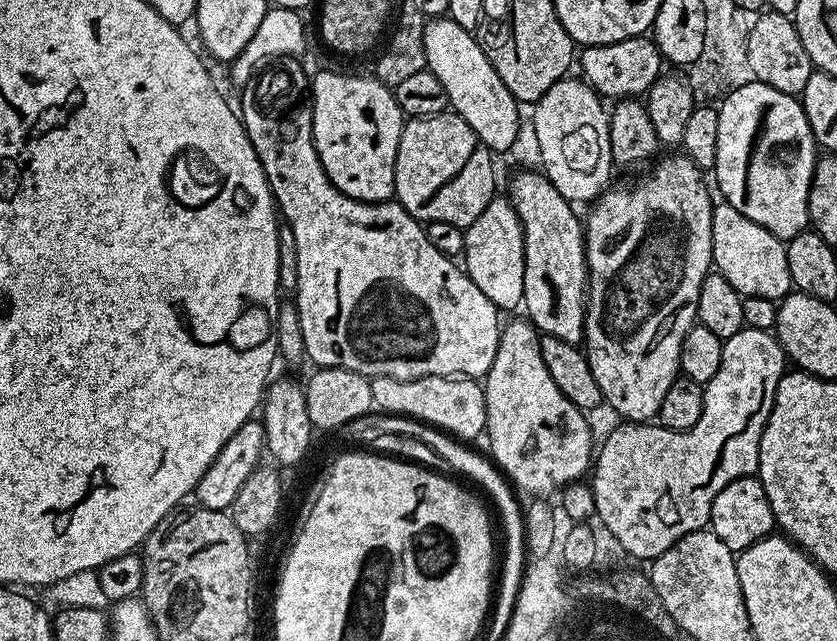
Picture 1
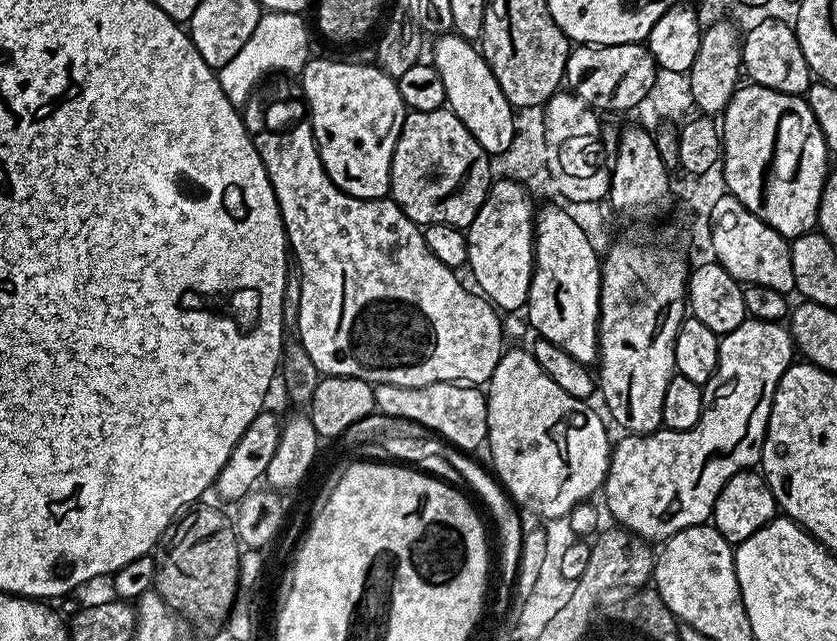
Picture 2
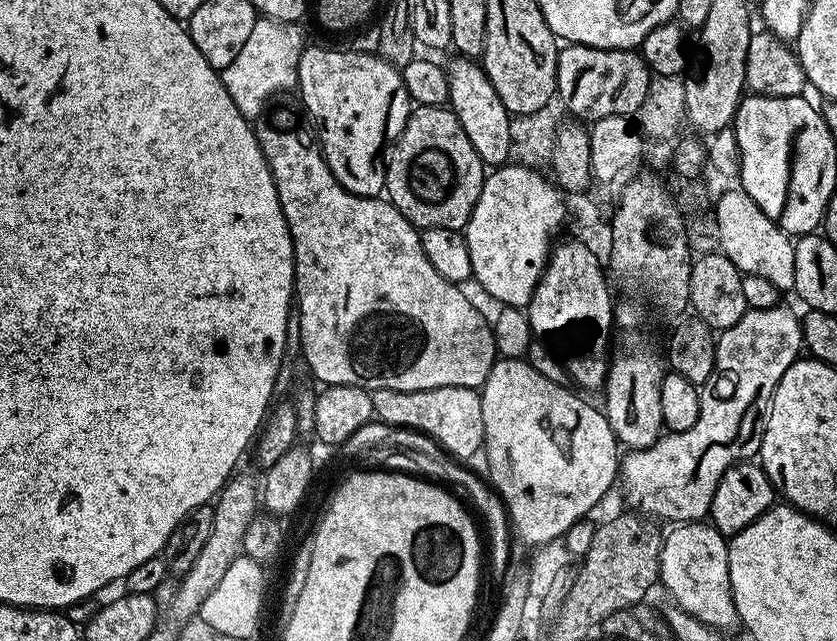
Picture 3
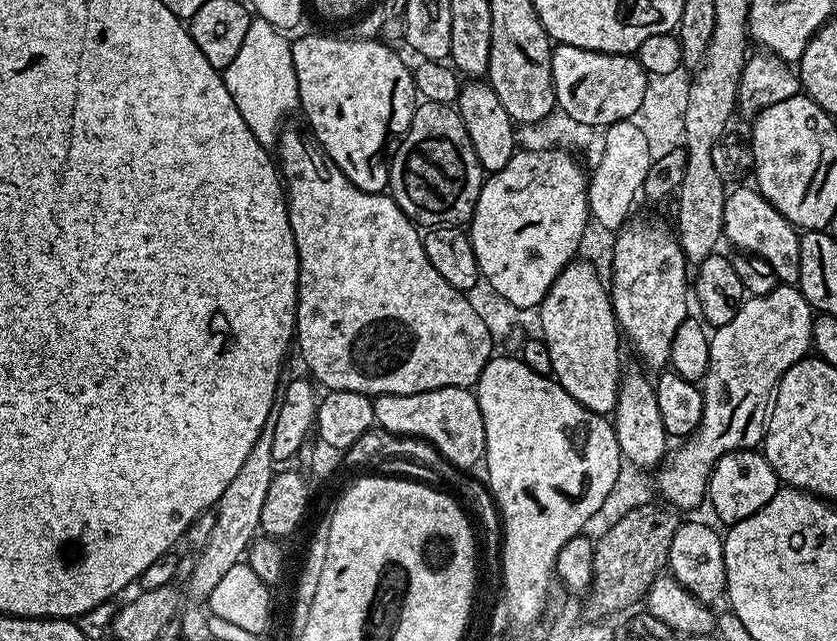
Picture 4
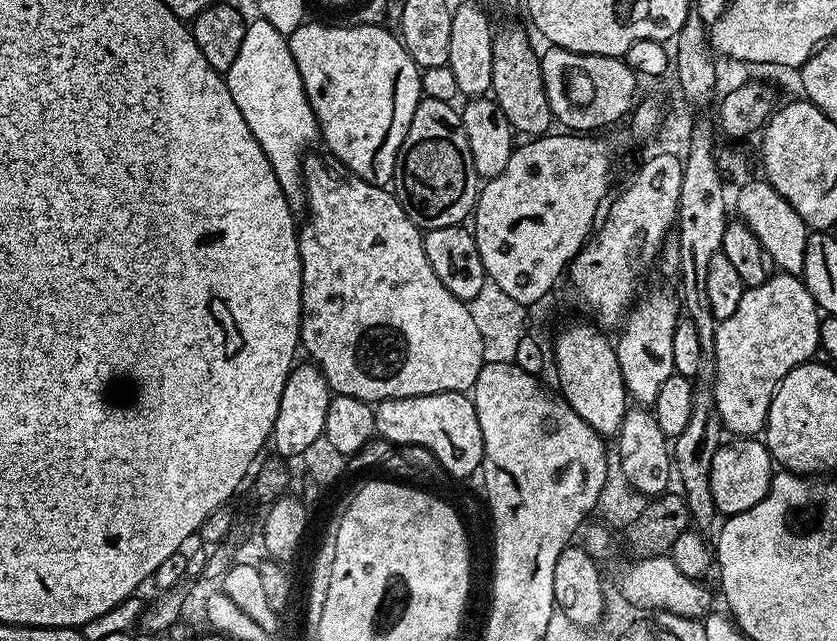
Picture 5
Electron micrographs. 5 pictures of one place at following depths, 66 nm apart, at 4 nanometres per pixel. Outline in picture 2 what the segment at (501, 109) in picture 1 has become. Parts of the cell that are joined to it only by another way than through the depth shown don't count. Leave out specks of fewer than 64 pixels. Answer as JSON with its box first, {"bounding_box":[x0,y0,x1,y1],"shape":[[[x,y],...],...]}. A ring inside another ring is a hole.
{"bounding_box":[431,34,518,154],"shape":[[[440,34],[435,37],[431,63],[442,74],[442,86],[446,86],[446,104],[457,118],[478,138],[478,146],[489,154],[500,153],[511,144],[518,133],[512,103],[502,94],[492,73],[492,67],[484,59],[481,49],[473,41],[464,40],[455,34]]]}

